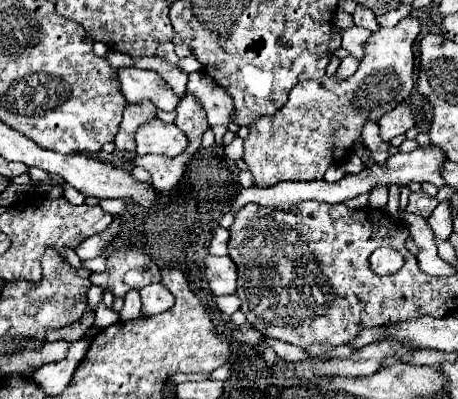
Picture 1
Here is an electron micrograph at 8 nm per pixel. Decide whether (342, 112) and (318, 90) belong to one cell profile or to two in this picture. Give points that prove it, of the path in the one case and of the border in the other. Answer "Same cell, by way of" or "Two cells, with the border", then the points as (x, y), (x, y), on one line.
Same cell, by way of (329, 103)

